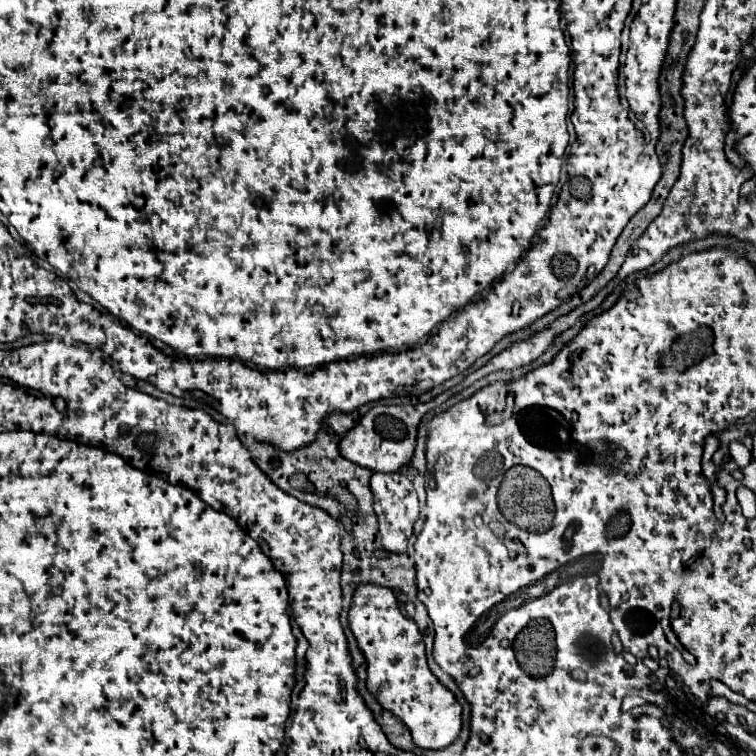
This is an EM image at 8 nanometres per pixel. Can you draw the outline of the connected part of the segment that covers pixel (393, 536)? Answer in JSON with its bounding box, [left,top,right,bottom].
[370,473,418,553]

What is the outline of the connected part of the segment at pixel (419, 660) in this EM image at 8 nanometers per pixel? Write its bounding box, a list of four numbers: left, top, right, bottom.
[348,585,462,749]

